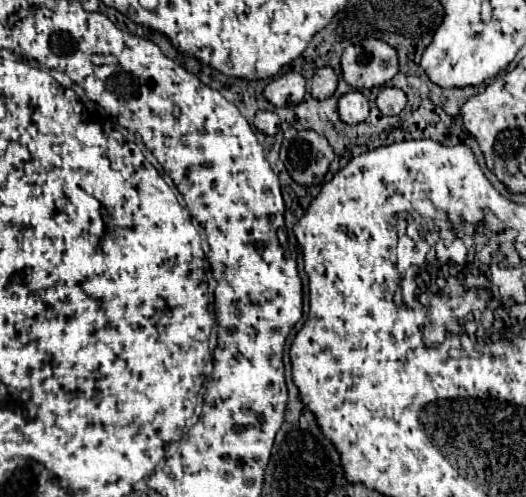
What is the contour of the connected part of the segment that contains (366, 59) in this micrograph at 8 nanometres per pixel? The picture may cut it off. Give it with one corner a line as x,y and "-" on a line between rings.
363,40
357,46
347,46
341,56
345,82
355,88
377,88
387,84
397,74
397,52
383,40

